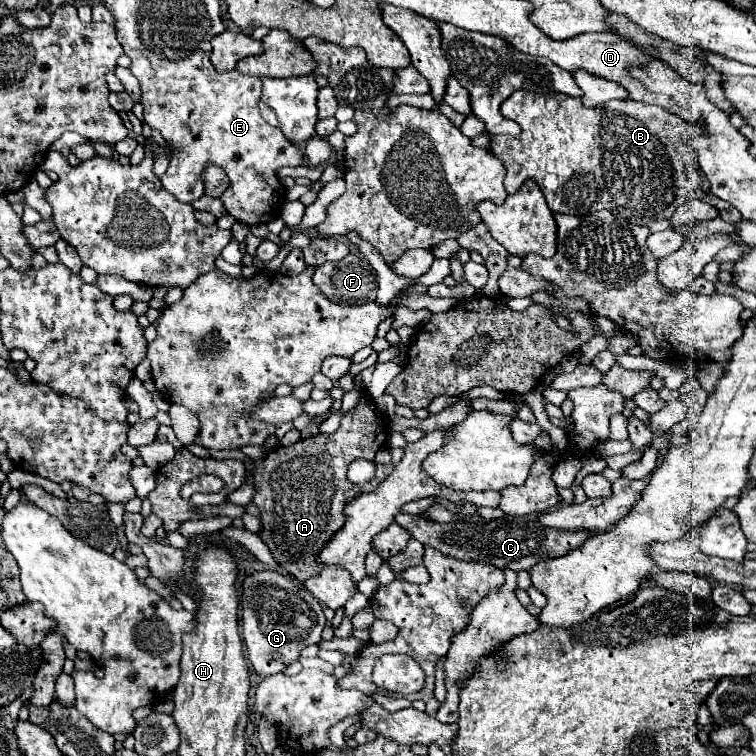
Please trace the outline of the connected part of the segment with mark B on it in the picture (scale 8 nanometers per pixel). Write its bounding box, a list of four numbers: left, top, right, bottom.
[489,90,741,226]

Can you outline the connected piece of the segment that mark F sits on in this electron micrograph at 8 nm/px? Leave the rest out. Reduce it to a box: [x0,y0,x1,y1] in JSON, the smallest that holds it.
[313,252,377,306]

